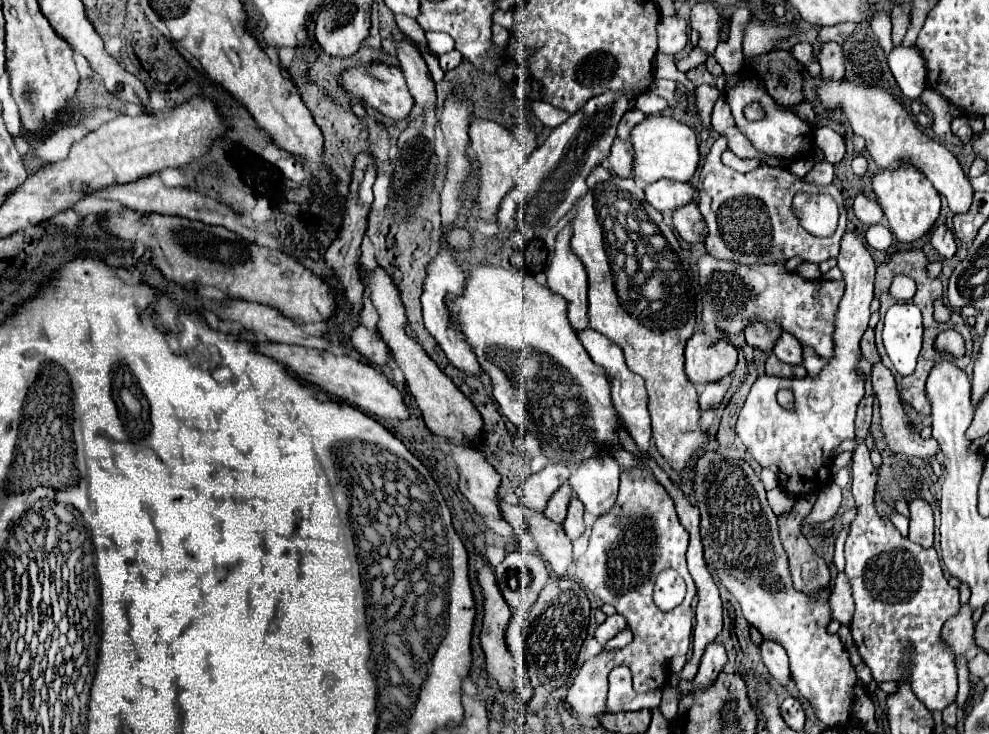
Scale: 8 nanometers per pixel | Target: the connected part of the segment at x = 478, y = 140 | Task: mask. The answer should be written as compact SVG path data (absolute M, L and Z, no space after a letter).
M474 118L470 124L470 150L474 158L480 162L480 196L478 196L478 206L480 206L480 218L488 220L488 214L494 214L500 206L500 200L512 190L514 186L514 176L516 170L522 162L520 152L524 154L524 148L518 144L514 132L504 128L498 122L492 120L482 120Z

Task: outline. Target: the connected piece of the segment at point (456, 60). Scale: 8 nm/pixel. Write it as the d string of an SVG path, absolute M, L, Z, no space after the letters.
M452 50L452 52L442 54L442 56L438 56L438 58L440 58L440 66L442 66L442 70L444 70L444 72L448 72L448 70L456 68L456 66L462 62L462 54L460 54L458 50Z

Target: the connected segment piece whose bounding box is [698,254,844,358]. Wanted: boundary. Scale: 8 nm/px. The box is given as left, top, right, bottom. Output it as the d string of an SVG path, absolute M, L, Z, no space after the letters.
M710 254L698 260L698 272L704 302L704 324L714 324L726 334L742 334L744 326L750 322L778 322L782 324L782 330L794 334L806 346L812 346L820 356L832 356L834 314L844 294L844 280L812 282L794 272L786 272L784 262L768 266L736 266L730 260L716 260Z

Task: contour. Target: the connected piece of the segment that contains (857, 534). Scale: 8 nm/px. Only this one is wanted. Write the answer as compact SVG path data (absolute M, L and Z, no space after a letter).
M856 440L856 448L852 450L852 494L856 500L858 516L850 524L850 534L846 540L846 574L850 578L854 590L856 612L850 624L852 638L858 646L858 652L866 666L872 670L872 678L880 682L900 682L904 676L904 660L906 650L914 648L912 656L912 690L924 702L928 710L944 710L948 704L956 700L958 680L956 680L956 666L954 654L948 644L942 644L940 630L944 622L954 616L960 608L958 590L948 584L944 578L938 554L934 548L922 548L920 544L902 538L900 532L894 528L892 522L882 520L874 510L874 488L876 488L876 468L870 462L870 452L864 440Z

